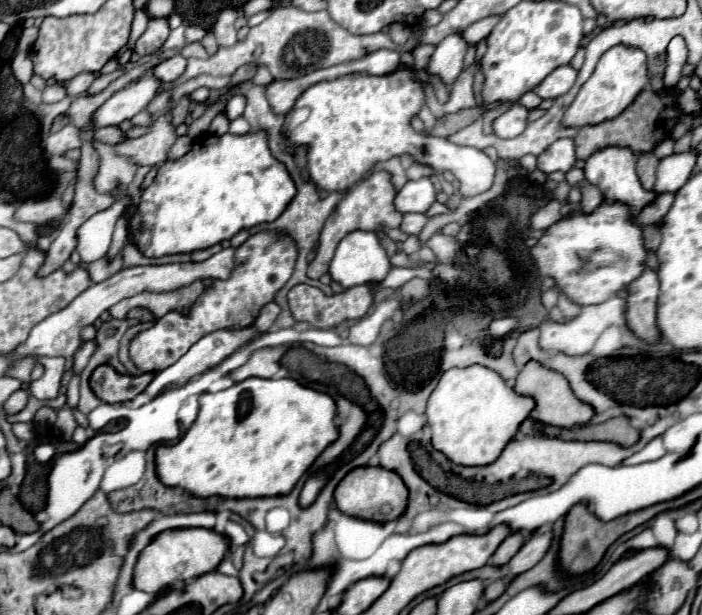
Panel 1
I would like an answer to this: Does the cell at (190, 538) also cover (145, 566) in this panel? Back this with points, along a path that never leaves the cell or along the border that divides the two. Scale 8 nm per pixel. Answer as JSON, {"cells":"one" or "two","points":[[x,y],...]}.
{"cells":"one","points":[[175,546]]}

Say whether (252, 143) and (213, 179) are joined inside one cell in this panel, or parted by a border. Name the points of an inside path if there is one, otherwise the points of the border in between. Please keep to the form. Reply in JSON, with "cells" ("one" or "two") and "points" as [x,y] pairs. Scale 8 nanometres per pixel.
{"cells":"one","points":[[231,159]]}

